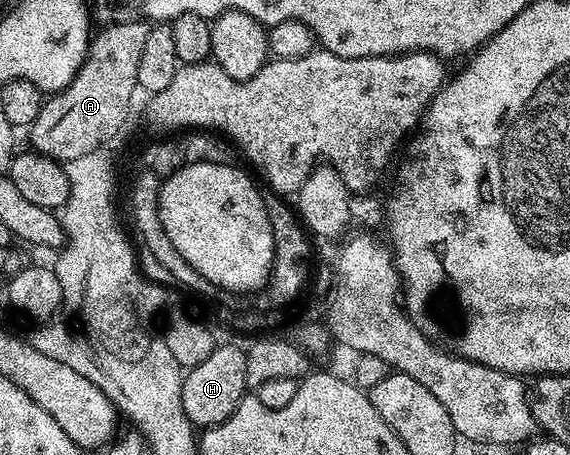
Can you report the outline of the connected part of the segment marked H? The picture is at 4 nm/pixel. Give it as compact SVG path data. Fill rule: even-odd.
M228 343L218 345L214 353L202 361L202 365L191 368L184 376L182 385L182 407L193 428L207 429L216 427L238 409L238 405L246 398L249 390L246 381L246 351L243 346L235 347Z

